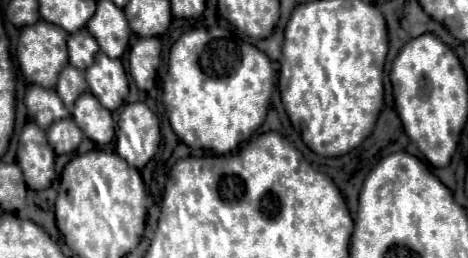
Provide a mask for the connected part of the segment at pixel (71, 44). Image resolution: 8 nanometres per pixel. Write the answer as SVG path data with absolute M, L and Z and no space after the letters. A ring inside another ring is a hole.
M88 29L76 31L76 35L68 37L68 55L70 55L70 65L76 69L88 69L92 65L94 53L98 51L96 39L88 33Z

